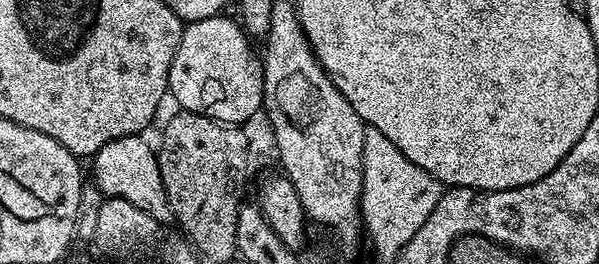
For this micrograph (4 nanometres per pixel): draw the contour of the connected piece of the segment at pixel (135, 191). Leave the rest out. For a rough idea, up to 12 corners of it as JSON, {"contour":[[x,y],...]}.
{"contour":[[146,136],[113,139],[90,162],[104,198],[172,224]]}

